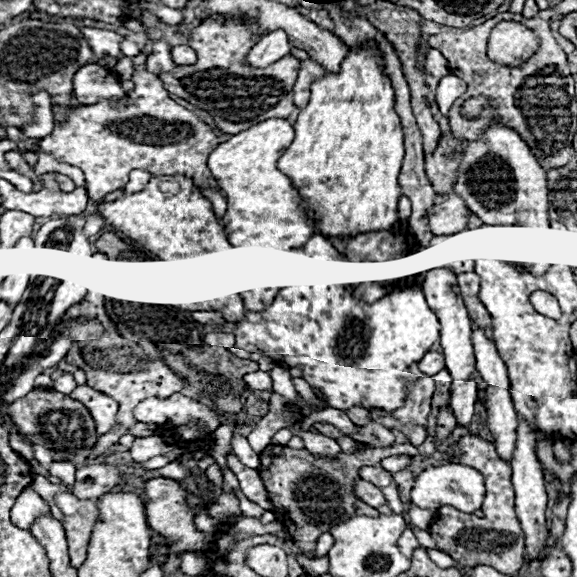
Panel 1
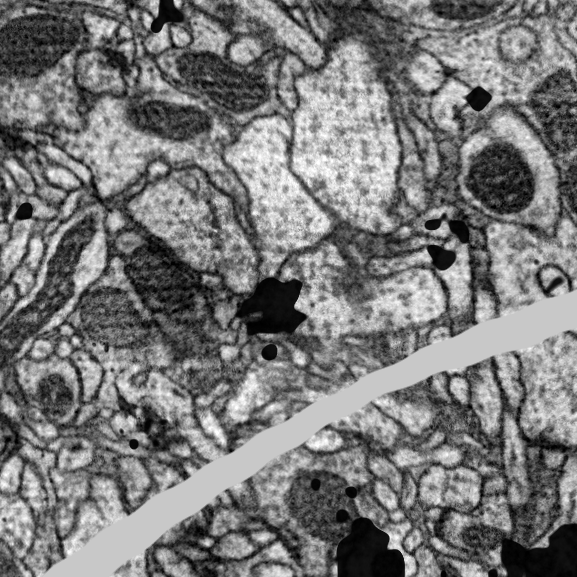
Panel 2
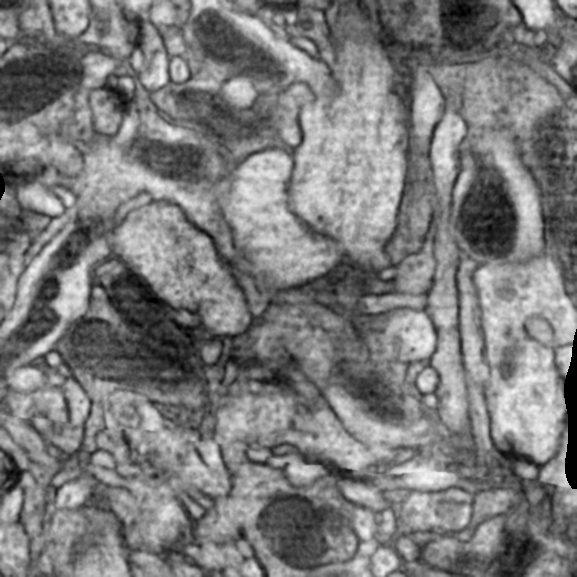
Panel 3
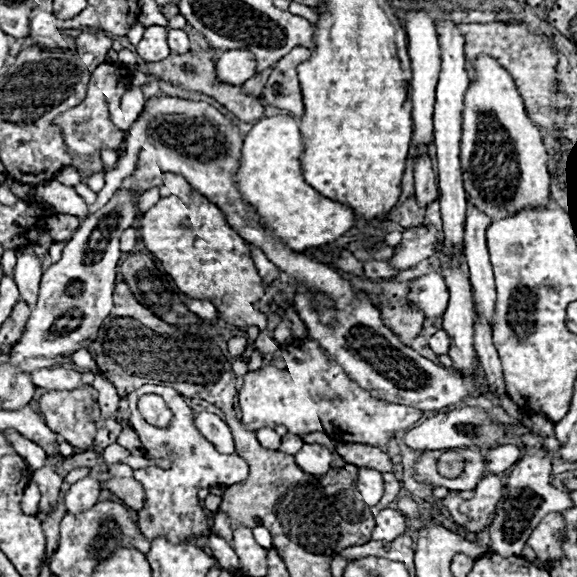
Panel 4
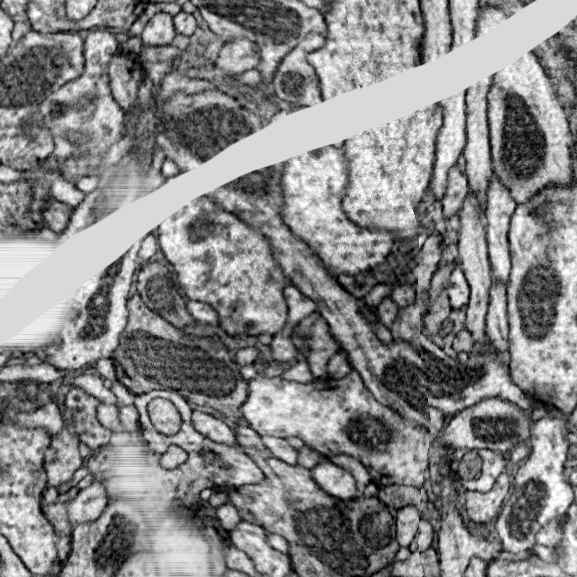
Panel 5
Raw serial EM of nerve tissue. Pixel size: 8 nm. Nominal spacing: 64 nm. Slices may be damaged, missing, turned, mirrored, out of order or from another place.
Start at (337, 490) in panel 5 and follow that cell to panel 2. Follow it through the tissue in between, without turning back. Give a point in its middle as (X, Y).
(320, 442)

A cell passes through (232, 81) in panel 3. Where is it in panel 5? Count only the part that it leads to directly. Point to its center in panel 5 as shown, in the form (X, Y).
(242, 54)

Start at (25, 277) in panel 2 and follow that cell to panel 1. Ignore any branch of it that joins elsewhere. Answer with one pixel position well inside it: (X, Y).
(1, 314)

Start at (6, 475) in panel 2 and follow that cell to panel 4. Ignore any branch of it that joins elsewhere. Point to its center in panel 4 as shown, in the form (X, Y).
(32, 495)

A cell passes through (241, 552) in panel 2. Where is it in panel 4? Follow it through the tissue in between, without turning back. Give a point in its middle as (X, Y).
(223, 528)

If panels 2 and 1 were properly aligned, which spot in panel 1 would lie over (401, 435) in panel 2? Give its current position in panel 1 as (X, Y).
(398, 443)

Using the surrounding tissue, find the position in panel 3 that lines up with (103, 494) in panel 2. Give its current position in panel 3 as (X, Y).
(101, 530)

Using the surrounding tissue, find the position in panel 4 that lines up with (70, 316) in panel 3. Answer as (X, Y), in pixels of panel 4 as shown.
(95, 313)

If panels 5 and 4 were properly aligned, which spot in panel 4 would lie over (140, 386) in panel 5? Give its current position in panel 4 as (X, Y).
(129, 380)

